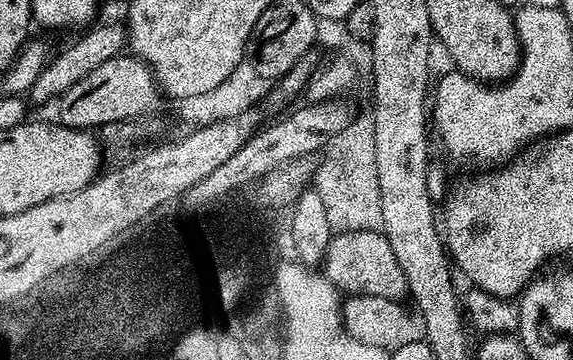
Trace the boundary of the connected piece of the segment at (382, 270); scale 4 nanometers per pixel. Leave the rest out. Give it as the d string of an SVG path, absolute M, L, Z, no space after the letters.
M378 232L333 234L325 250L322 274L336 286L338 292L347 293L349 296L373 295L400 301L408 295L408 285L394 257L394 249L390 249L388 238Z

